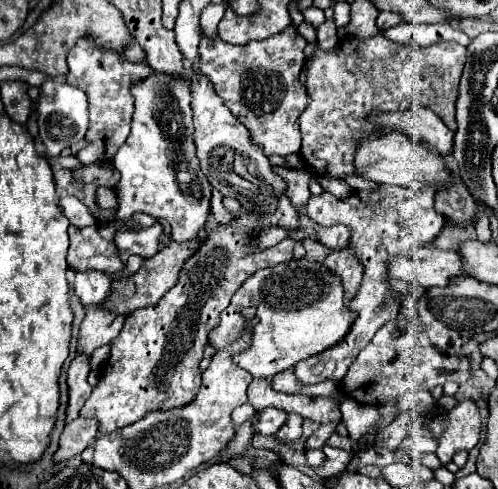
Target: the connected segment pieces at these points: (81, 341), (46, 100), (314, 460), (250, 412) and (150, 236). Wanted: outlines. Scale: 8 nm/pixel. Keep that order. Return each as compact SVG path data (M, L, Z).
M99 306L87 308L77 338L77 354L83 352L89 358L99 346L115 340L123 322L125 320L119 320L119 316L107 316L107 312L99 312Z
M49 78L41 86L41 98L37 104L37 112L39 112L39 120L37 120L39 122L39 138L45 144L49 158L55 158L65 148L77 144L87 132L87 94L75 86L55 82Z
M307 450L305 456L307 456L307 464L309 464L313 470L319 470L319 468L325 464L325 460L327 460L327 456L325 456L321 450Z
M243 404L243 406L239 406L239 408L235 408L235 412L233 412L233 424L235 424L235 428L239 428L241 424L245 424L251 416L255 416L255 408L251 408L249 404Z
M155 224L147 230L123 230L123 232L117 232L115 244L119 250L127 248L127 252L131 254L151 258L155 256L155 252L159 252L161 234L163 234L161 224Z

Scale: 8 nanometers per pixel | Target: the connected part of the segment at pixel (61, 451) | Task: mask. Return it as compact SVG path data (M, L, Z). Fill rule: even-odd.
M77 418L73 422L67 422L61 432L59 448L53 454L53 460L57 464L71 460L73 456L81 454L93 442L93 438L95 438L95 420Z

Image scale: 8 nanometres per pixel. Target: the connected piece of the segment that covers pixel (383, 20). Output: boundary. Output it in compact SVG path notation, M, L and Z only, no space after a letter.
M381 12L377 16L377 26L381 26L381 28L391 28L391 26L401 24L401 22L403 22L403 16L399 16L395 12Z

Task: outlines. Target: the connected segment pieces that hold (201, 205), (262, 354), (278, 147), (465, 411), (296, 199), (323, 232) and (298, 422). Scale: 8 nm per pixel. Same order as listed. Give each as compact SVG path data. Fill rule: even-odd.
M153 72L135 82L131 94L135 98L131 134L111 160L121 172L117 218L127 220L133 212L165 218L173 228L173 240L185 244L205 226L211 200L211 186L195 154L189 82L185 76Z
M291 260L247 278L231 304L221 312L221 322L209 332L209 344L219 352L251 332L251 346L235 354L233 362L251 372L253 378L273 378L277 372L289 370L297 362L335 346L353 320L355 314L343 304L343 286L337 276L331 276L321 262ZM249 306L257 306L255 324L241 314Z
M295 26L283 30L279 36L249 42L245 46L233 46L221 38L201 38L199 70L209 76L215 92L223 98L231 114L251 132L251 142L267 156L287 156L301 150L297 118L309 102L309 96L299 82L299 72L305 64L305 46L307 42L297 34Z
M467 400L457 404L447 414L447 432L443 438L439 438L437 458L441 464L449 464L455 450L469 451L475 447L480 439L481 420L477 406Z
M273 166L273 172L277 176L283 176L287 182L287 196L291 198L293 206L299 210L299 204L305 204L305 198L311 196L309 192L309 182L315 178L307 168L283 168L283 166Z
M299 216L299 224L307 238L318 240L331 250L342 250L349 243L351 231L345 225L339 224L324 228L311 224L311 220L303 220L303 216Z
M289 414L287 422L273 434L273 438L281 444L291 444L301 438L301 426L303 426L303 416Z

